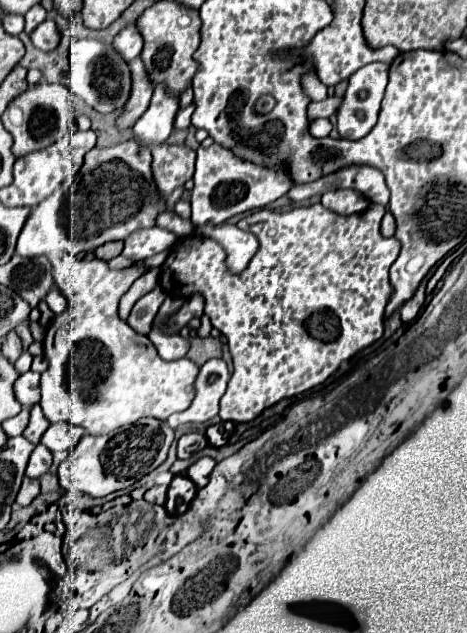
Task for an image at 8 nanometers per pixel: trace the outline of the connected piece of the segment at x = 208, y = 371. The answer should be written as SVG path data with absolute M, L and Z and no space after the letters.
M209 360L201 366L201 372L197 376L195 388L197 394L191 402L191 406L185 412L173 414L169 420L165 420L171 428L177 428L181 424L189 422L207 422L219 412L219 400L225 394L229 382L229 370L223 360Z

